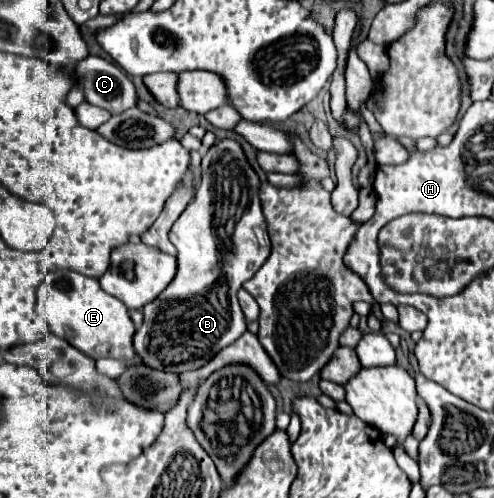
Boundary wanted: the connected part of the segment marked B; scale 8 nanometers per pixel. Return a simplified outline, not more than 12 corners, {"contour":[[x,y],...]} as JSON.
{"contour":[[224,138],[174,222],[174,282],[138,356],[206,364],[246,330],[238,290],[270,254],[260,178]]}

